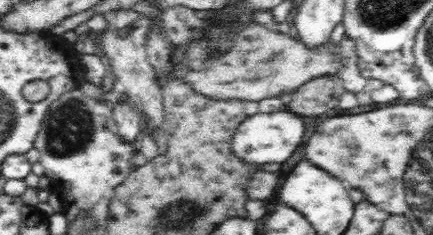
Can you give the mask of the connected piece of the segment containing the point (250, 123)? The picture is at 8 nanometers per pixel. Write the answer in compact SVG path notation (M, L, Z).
M272 112L272 114L254 114L248 116L236 127L231 138L232 154L249 165L280 164L284 162L300 144L304 134L304 124L298 116L290 112Z

